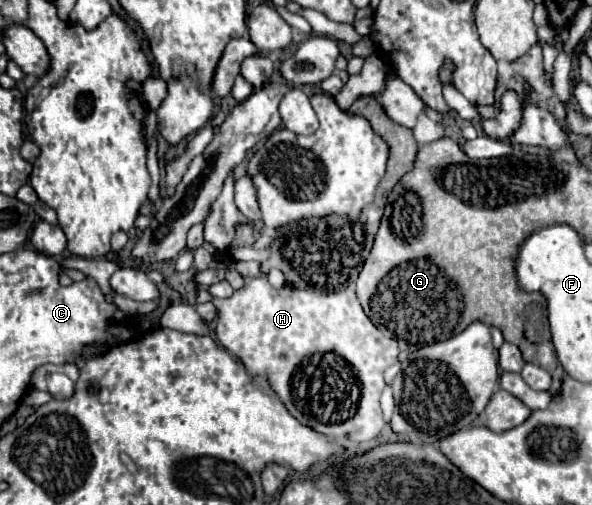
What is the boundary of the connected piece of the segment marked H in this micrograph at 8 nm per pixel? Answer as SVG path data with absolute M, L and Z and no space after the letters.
M260 275L234 291L228 299L214 299L218 309L216 337L228 353L238 357L248 373L266 375L286 409L304 425L324 433L330 439L348 437L352 441L370 441L384 427L380 393L384 389L384 371L398 361L396 339L382 335L362 311L356 293L346 289L332 295L292 289L290 285L274 289L266 275Z

